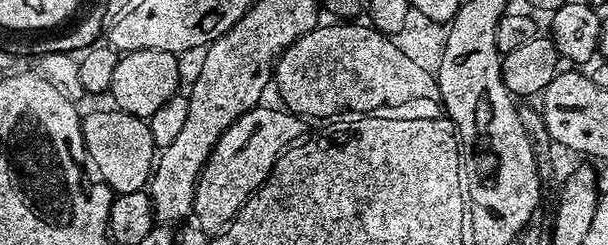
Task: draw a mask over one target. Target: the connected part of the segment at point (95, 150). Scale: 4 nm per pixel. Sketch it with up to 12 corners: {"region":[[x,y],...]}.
{"region":[[86,113],[82,144],[115,194],[147,188],[150,126]]}

